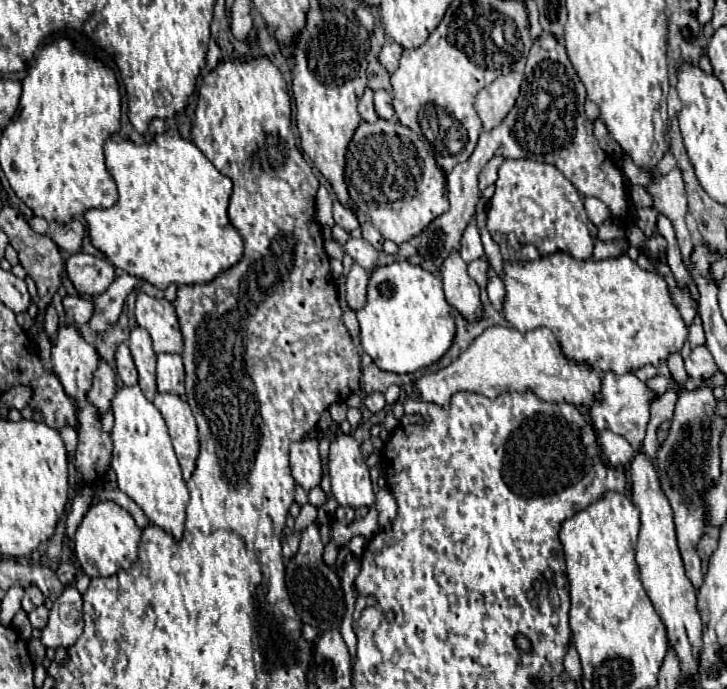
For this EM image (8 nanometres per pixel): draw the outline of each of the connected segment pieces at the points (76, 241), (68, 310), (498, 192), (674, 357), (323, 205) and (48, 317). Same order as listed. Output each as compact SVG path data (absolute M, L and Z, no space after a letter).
M35 216L29 224L35 232L49 236L61 250L65 250L69 254L75 254L81 250L81 240L85 234L81 220L71 220L67 224L59 224L59 222L49 222L45 218Z
M65 296L63 298L63 308L65 308L65 314L67 314L67 320L81 326L81 324L87 324L89 318L93 316L93 302L87 300L87 298L81 298L81 296Z
M505 160L499 168L499 178L495 184L495 194L489 200L489 214L487 214L487 228L493 240L499 244L501 254L505 260L537 260L541 256L553 252L567 252L577 260L589 260L593 254L593 246L597 242L597 226L589 220L583 198L577 188L553 166L535 160Z
M675 352L669 356L669 372L671 376L677 380L677 382L685 382L687 380L687 372L683 368L683 358L681 358L681 352Z
M320 186L315 198L315 220L322 226L332 227L335 225L332 214L332 195L324 186Z
M53 302L47 306L47 312L45 312L45 330L49 334L49 338L53 340L55 334L57 334L57 324L59 324L59 316L57 316L57 310L53 306Z

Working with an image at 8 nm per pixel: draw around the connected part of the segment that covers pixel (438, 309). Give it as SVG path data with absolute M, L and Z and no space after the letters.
M391 262L371 272L367 302L357 310L363 350L387 372L417 372L437 362L453 342L455 320L437 276L409 262Z

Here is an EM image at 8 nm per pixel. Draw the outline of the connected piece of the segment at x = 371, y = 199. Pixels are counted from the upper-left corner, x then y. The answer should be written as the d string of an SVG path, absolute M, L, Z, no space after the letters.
M377 120L375 124L361 122L355 130L349 146L347 146L347 166L345 166L345 182L355 206L369 216L373 226L383 234L383 238L401 244L417 236L427 228L431 220L441 216L449 202L445 196L445 174L437 168L435 158L427 152L425 144L417 138L415 132L401 124L391 124L387 120Z

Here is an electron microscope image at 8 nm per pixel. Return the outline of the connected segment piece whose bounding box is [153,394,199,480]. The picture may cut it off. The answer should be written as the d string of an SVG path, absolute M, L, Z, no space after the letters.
M157 394L153 404L159 408L161 416L165 418L177 460L183 470L183 478L189 480L189 476L195 470L195 460L199 454L197 426L191 408L181 396L175 394Z

